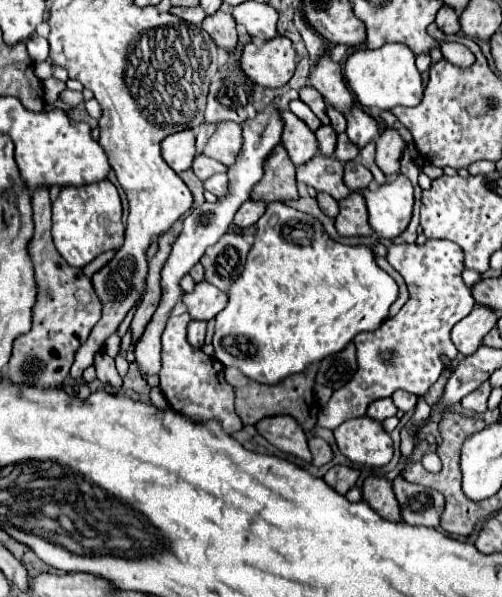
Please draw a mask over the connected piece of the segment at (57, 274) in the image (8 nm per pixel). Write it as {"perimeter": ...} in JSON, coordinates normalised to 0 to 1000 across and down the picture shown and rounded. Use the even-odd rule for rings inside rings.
{"perimeter":[[[70,315],[66,322],[70,392],[58,409],[58,425],[70,442],[70,469],[78,479],[74,509],[66,516],[66,549],[38,563],[18,603],[18,633],[30,643],[114,650],[137,626],[153,583],[173,570],[185,546],[201,533],[201,509],[189,496],[181,469],[161,449],[137,446],[114,422],[102,399],[102,332],[98,315]]]}

